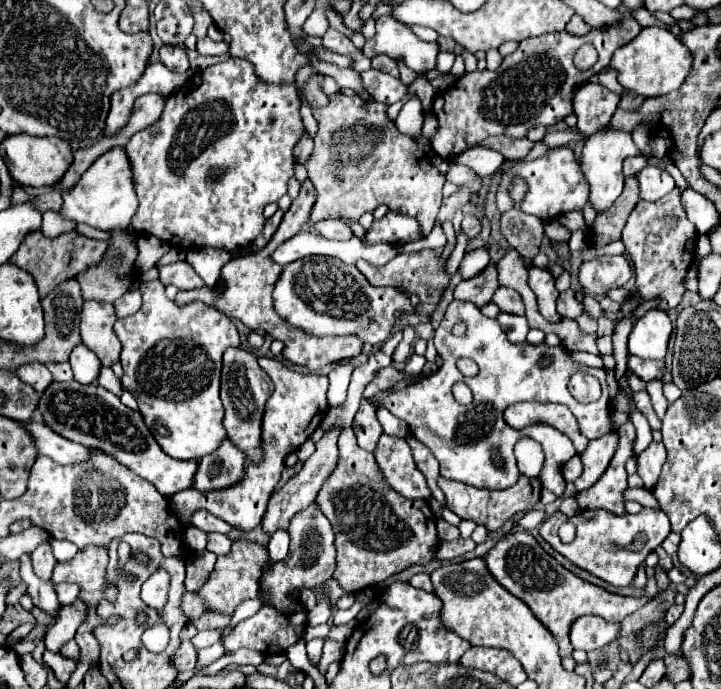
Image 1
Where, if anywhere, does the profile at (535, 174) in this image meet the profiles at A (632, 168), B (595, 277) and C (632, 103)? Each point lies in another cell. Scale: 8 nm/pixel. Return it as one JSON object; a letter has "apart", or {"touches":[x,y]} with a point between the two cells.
{"A":"apart","B":"apart","C":"apart"}

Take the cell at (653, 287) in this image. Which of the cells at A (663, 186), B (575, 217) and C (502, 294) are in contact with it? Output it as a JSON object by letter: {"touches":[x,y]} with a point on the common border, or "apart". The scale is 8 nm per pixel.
{"A":{"touches":[658,199]},"B":"apart","C":"apart"}

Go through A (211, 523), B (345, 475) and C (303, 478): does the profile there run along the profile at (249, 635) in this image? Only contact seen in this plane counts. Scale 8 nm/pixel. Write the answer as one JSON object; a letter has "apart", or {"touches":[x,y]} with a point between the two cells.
{"A":"apart","B":{"touches":[334,535]},"C":{"touches":[299,511]}}

